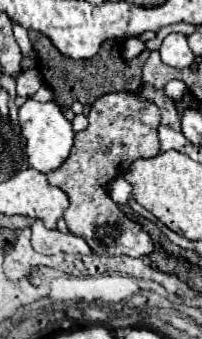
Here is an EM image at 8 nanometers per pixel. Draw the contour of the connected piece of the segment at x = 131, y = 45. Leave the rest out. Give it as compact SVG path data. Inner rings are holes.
M132 37L132 39L124 41L124 45L122 45L122 57L124 57L126 61L132 61L132 59L134 59L134 57L138 57L144 49L146 49L146 47L144 47L144 43L142 43L140 39Z

